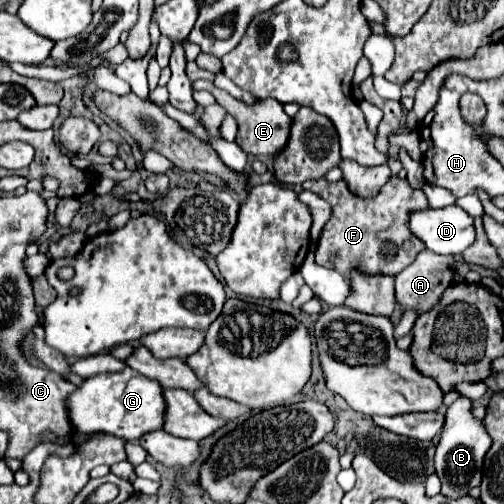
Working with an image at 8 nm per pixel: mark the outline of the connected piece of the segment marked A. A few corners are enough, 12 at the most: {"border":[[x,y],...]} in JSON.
{"border":[[422,250],[396,276],[404,310],[430,310],[452,284],[452,256]]}

